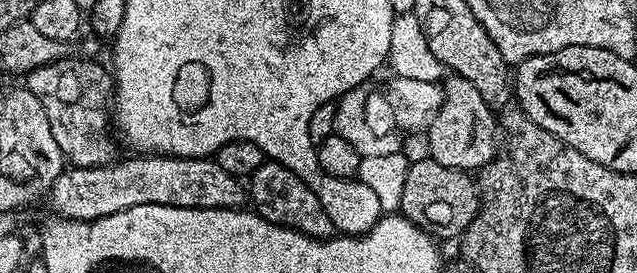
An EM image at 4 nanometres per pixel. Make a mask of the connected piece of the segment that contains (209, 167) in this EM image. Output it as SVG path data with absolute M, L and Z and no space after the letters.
M136 154L133 160L103 164L98 168L65 167L50 189L52 204L65 220L97 220L130 206L174 206L175 208L240 208L246 188L237 177L226 174L215 159L182 158L159 154Z

